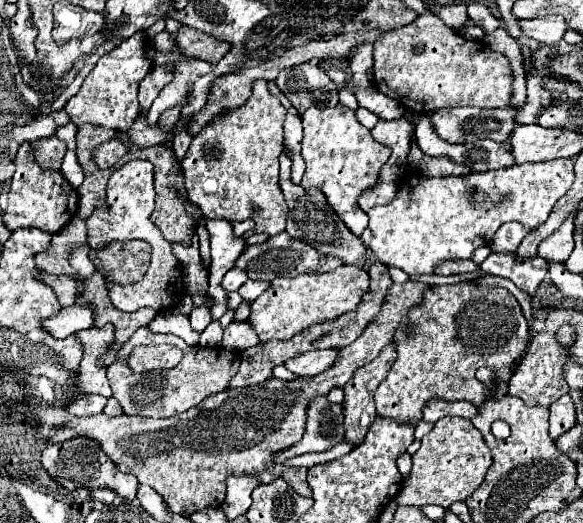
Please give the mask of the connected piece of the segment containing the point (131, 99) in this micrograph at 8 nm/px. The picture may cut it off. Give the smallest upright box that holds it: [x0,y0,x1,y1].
[65,31,151,131]

